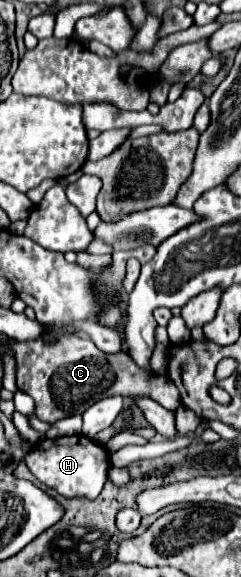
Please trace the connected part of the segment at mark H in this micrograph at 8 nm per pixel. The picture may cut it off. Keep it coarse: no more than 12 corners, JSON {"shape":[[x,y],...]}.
{"shape":[[85,435],[43,439],[29,471],[65,497],[95,499],[111,467]]}

